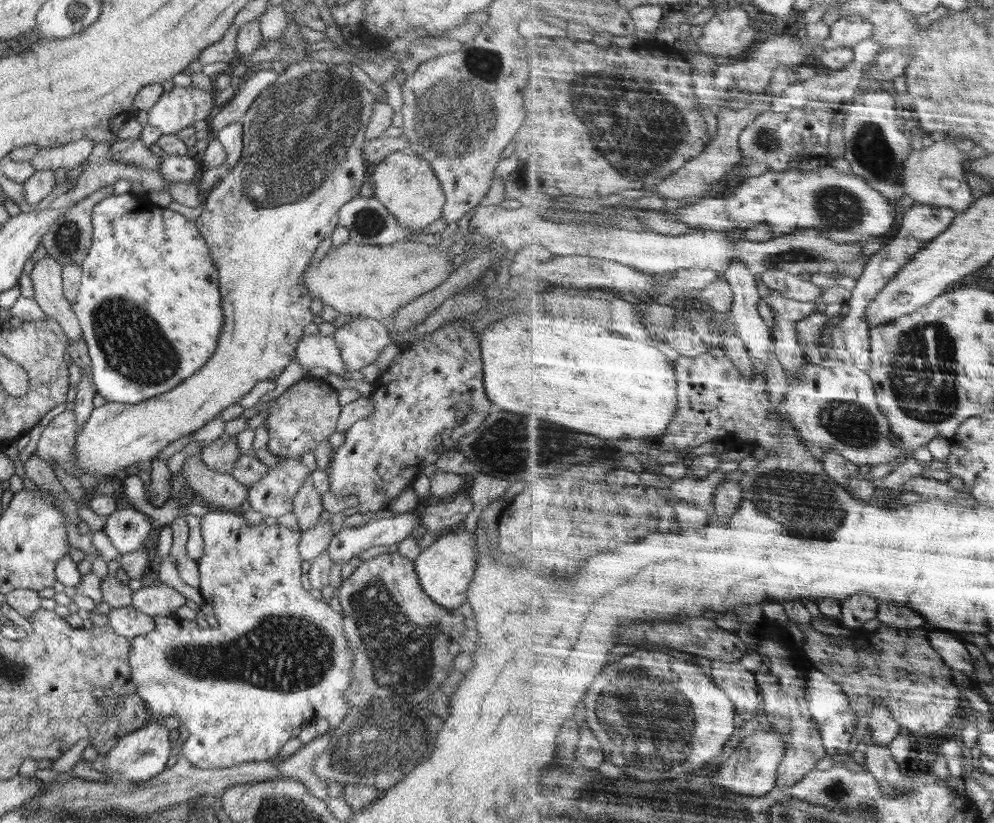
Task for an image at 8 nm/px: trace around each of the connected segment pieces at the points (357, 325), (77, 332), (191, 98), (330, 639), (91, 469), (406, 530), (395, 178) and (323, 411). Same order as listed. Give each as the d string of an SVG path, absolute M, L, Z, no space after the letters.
M366 316L356 317L352 322L345 322L336 330L332 338L341 349L342 358L347 367L347 376L352 371L360 371L361 368L375 363L384 348L391 343L391 336L389 336L384 322Z
M48 254L32 264L30 278L35 293L33 300L60 326L70 342L76 342L83 339L83 331L73 312L73 303L64 296L62 268L63 266Z
M192 85L188 87L173 86L170 92L162 93L160 101L147 112L148 123L158 128L162 135L175 134L187 126L193 126L196 120L208 120L213 110L216 92L202 90Z
M210 510L202 516L200 524L204 540L204 553L197 562L200 577L199 590L205 602L212 606L218 626L202 628L196 621L180 619L175 615L153 617L154 629L131 639L128 660L130 660L132 680L136 684L136 694L149 706L151 721L155 722L159 717L174 716L174 718L178 718L180 724L186 727L190 735L183 742L182 754L198 768L228 768L244 762L275 760L280 748L290 740L292 732L299 726L311 724L314 720L316 708L314 708L312 700L326 702L326 714L328 714L328 723L332 730L341 725L342 720L351 709L344 694L350 688L350 682L354 680L354 673L352 673L354 653L352 653L348 637L344 633L342 614L335 612L328 605L328 601L317 600L302 587L300 576L302 576L303 560L299 553L300 531L294 531L279 524L274 526L264 525L264 523L253 525L239 511Z
M298 60L288 66L288 68L280 74L278 82L270 84L268 88L264 88L254 103L248 108L248 111L242 116L240 123L242 125L242 154L238 162L220 178L219 182L211 190L204 210L198 218L195 225L202 235L204 242L210 249L212 261L218 267L218 283L220 283L220 293L222 293L222 308L224 308L225 322L222 333L218 340L218 347L215 354L210 357L210 361L198 370L193 376L190 376L186 381L183 381L173 390L158 394L156 397L138 402L138 404L126 404L119 402L108 401L100 407L94 408L88 422L84 424L84 428L77 434L77 458L76 465L78 470L72 474L78 478L82 473L90 473L92 476L102 478L108 476L124 475L128 466L148 466L153 460L158 459L158 453L162 451L169 443L177 441L180 437L194 433L200 427L204 426L208 421L216 418L220 411L229 406L237 405L243 396L258 383L258 381L274 381L282 373L282 371L292 362L295 361L296 350L299 341L303 338L304 327L313 324L313 314L310 310L313 302L313 297L308 293L308 287L302 281L302 274L306 272L306 268L310 265L310 260L318 248L318 244L322 244L338 224L338 210L360 194L360 187L366 176L366 159L362 148L368 140L365 137L366 125L370 120L373 112L373 105L376 100L372 93L364 87L360 82L352 77L349 69L343 65L328 65L320 61Z
M413 511L399 515L395 512L393 517L370 520L364 526L344 526L334 534L326 551L333 563L343 563L372 546L398 544L419 524L419 513Z
M409 151L392 152L376 164L370 174L370 180L374 197L384 204L388 212L393 214L404 228L415 233L441 217L446 200L444 189L432 165L424 157Z
M304 377L292 384L267 407L268 417L263 422L269 437L267 450L282 459L301 459L304 454L313 453L320 442L335 432L342 408L338 403L337 390L316 377Z

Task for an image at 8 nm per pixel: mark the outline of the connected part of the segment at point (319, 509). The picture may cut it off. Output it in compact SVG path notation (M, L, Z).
M311 474L306 477L304 485L294 495L292 503L294 503L292 512L297 518L301 531L310 529L319 522L318 518L324 512L324 507L322 507L322 496L314 487Z

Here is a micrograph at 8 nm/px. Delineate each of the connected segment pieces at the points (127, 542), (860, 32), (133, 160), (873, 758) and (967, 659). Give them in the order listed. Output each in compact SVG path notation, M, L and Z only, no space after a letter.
M135 508L114 510L108 516L103 532L110 538L111 546L121 555L145 546L152 534L153 519Z
M858 14L841 17L832 25L831 41L834 46L854 48L859 42L873 38L876 26Z
M140 138L118 140L110 145L110 153L114 161L126 162L145 170L160 170L161 155L153 154Z
M870 730L865 734L864 740L868 744L866 768L872 772L880 782L901 783L906 782L909 776L900 772L900 763L892 754L890 745L876 743Z
M929 627L930 640L934 648L946 659L954 669L966 671L969 674L976 672L972 654L966 648L966 642L955 633Z

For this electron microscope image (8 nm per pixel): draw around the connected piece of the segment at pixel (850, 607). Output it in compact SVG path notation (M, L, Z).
M868 595L850 596L848 600L842 601L842 621L851 630L862 629L866 622L878 618L881 603Z

